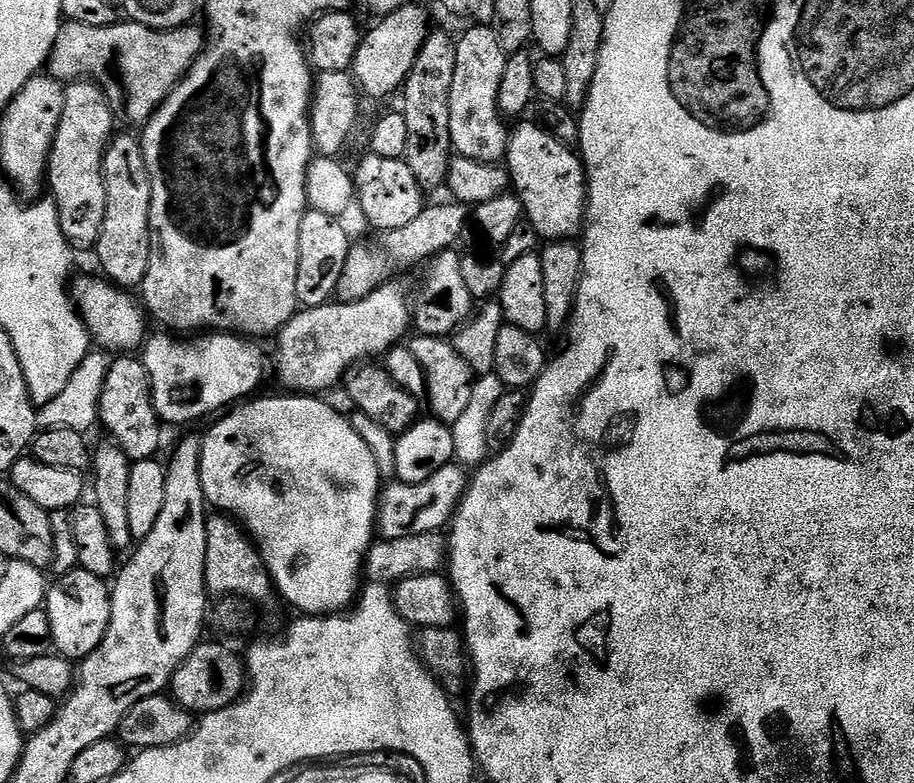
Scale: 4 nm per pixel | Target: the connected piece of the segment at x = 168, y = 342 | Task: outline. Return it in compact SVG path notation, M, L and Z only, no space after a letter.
M212 332L189 338L161 333L145 339L140 359L151 382L156 416L165 425L198 420L255 393L264 374L264 356L255 341L231 333Z

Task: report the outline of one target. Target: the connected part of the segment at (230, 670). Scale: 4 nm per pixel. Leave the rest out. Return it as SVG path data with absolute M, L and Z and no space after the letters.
M201 642L196 645L178 666L178 670L172 675L170 695L177 704L193 714L205 712L217 712L226 706L235 704L246 691L246 664L240 660L224 644L207 644Z

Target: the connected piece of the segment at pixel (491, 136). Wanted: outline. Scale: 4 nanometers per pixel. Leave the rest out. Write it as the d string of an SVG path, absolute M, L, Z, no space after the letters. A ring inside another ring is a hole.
M491 26L468 28L458 36L454 82L450 85L450 142L455 155L487 164L500 164L507 157L510 128L500 114L498 86L508 58L509 53L502 50L502 42L498 42Z

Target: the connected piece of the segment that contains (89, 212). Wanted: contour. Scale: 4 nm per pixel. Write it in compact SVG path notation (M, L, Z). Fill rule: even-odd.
M73 80L65 87L62 118L48 154L46 184L52 187L50 199L58 210L62 234L74 250L95 249L106 218L104 152L114 132L112 119L112 106L99 84L93 84L90 80Z

